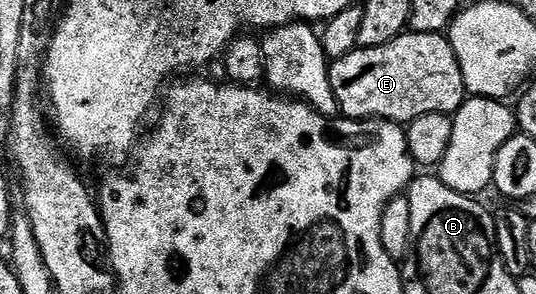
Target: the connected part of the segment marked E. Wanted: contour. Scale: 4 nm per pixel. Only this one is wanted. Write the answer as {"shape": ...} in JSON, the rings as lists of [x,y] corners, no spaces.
{"shape":[[[411,31],[397,36],[389,45],[359,47],[343,59],[330,64],[333,93],[339,102],[340,112],[349,119],[387,119],[390,123],[406,125],[417,117],[429,113],[454,116],[468,94],[463,84],[461,66],[454,55],[448,36],[430,31]]]}

